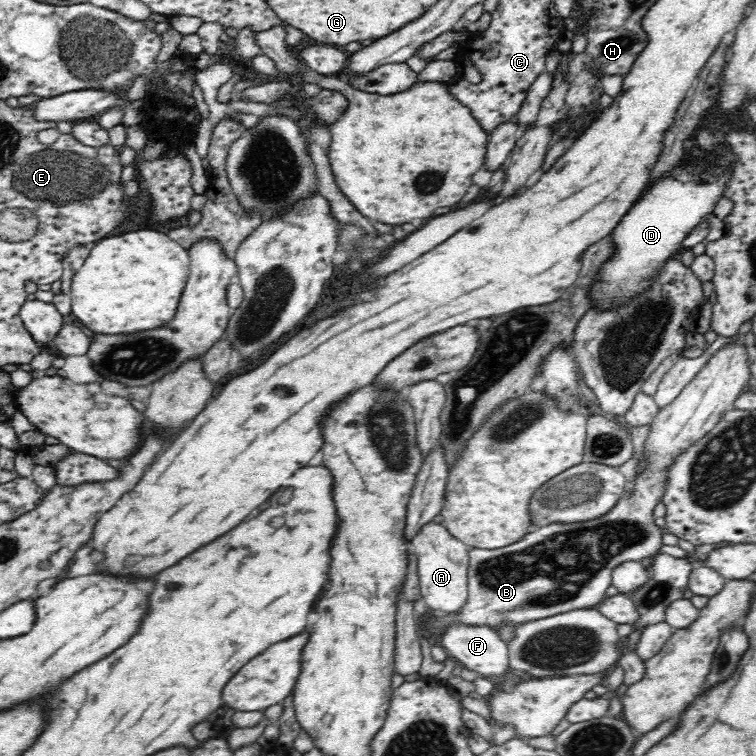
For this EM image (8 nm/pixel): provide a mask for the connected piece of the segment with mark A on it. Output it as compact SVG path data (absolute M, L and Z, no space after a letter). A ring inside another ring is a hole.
M433 521L422 526L418 536L412 540L409 552L416 553L420 598L424 599L434 613L453 613L464 606L469 595L469 549L468 545L450 534L443 524Z

